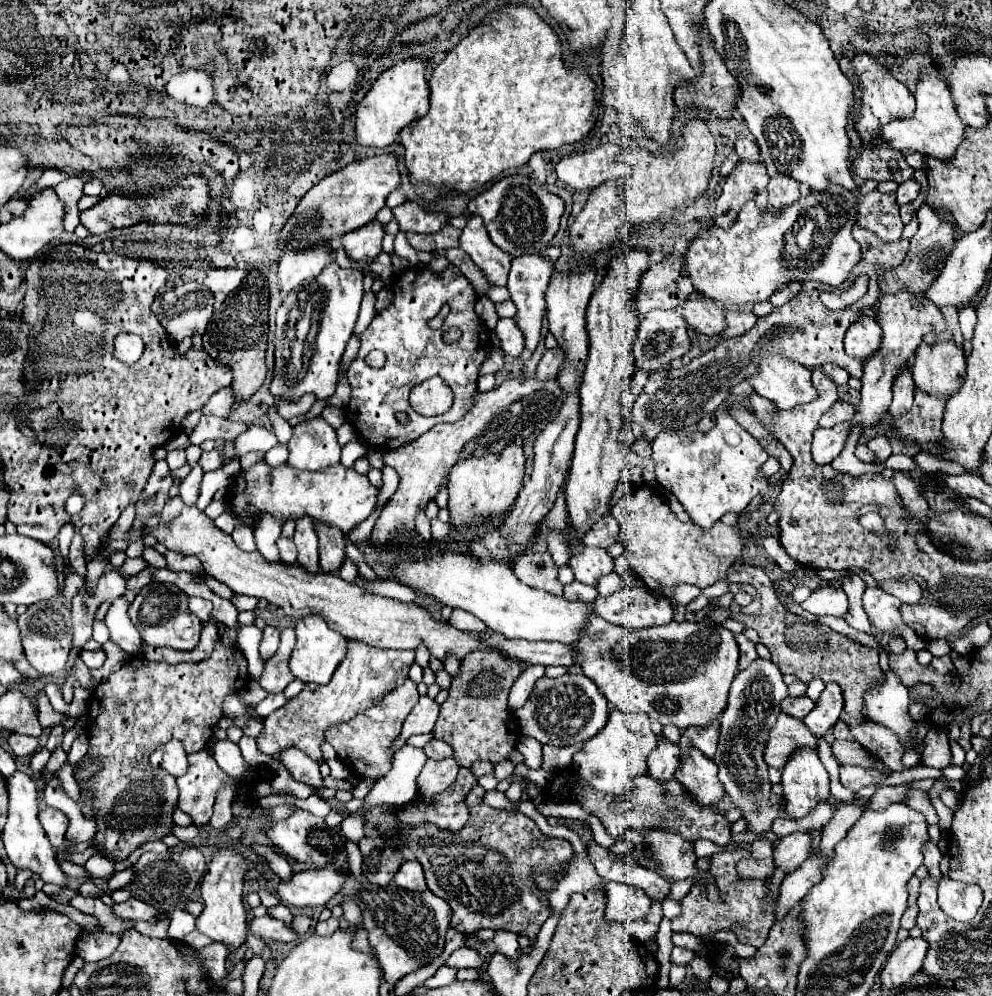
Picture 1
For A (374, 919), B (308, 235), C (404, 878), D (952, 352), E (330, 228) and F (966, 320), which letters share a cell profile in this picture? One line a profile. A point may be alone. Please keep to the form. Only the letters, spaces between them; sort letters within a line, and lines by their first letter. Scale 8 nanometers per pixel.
A
B E
C
D
F

